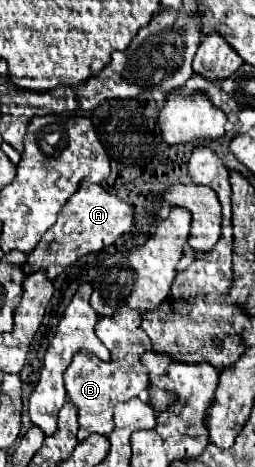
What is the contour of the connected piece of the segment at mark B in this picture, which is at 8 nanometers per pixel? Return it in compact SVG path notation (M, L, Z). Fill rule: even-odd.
M123 305L115 311L115 315L99 317L95 333L111 351L111 361L105 363L93 355L75 355L73 363L65 371L67 397L79 409L79 441L87 439L91 433L109 435L113 431L115 403L137 397L143 389L147 389L147 369L139 363L139 357L151 349L151 341L141 329L141 313Z

